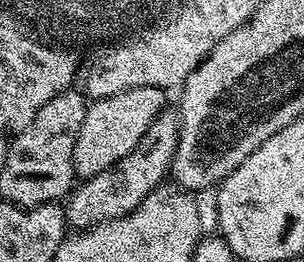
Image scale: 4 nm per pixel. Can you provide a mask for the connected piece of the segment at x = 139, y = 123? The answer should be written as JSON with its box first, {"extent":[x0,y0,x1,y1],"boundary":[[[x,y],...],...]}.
{"extent":[73,87,165,180],"boundary":[[[138,87],[125,89],[125,93],[117,93],[113,97],[94,100],[85,113],[81,133],[77,133],[77,145],[73,145],[76,176],[80,180],[93,177],[128,155],[137,141],[145,137],[145,129],[149,129],[149,125],[164,106],[163,95],[165,91],[161,87]]]}

